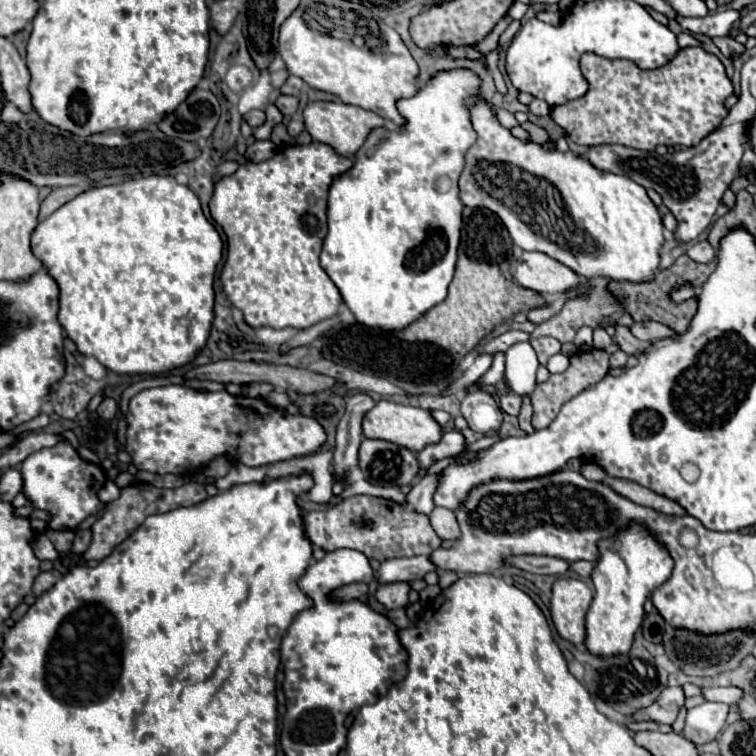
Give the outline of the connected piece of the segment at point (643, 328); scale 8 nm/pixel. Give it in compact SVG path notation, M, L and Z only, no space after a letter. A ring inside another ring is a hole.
M640 321L640 323L632 323L630 331L634 337L638 339L646 339L646 341L656 341L656 339L664 339L664 337L674 337L676 333L672 329L668 329L662 323L656 321Z

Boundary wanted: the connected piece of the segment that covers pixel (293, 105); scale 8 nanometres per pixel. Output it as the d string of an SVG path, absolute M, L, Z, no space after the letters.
M280 95L276 99L276 105L278 105L278 109L284 115L294 115L296 109L298 109L298 97L294 97L294 95Z

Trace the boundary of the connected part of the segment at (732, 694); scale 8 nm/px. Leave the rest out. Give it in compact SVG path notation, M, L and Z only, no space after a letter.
M708 687L704 689L704 697L708 701L722 701L722 703L736 703L744 697L744 689L736 687Z

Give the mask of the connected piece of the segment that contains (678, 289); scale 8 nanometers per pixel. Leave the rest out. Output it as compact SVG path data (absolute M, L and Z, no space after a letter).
M684 283L684 285L676 285L676 287L672 287L668 295L670 295L672 301L682 303L682 301L688 301L688 299L696 297L698 293L696 293L696 287L694 287L692 283Z

